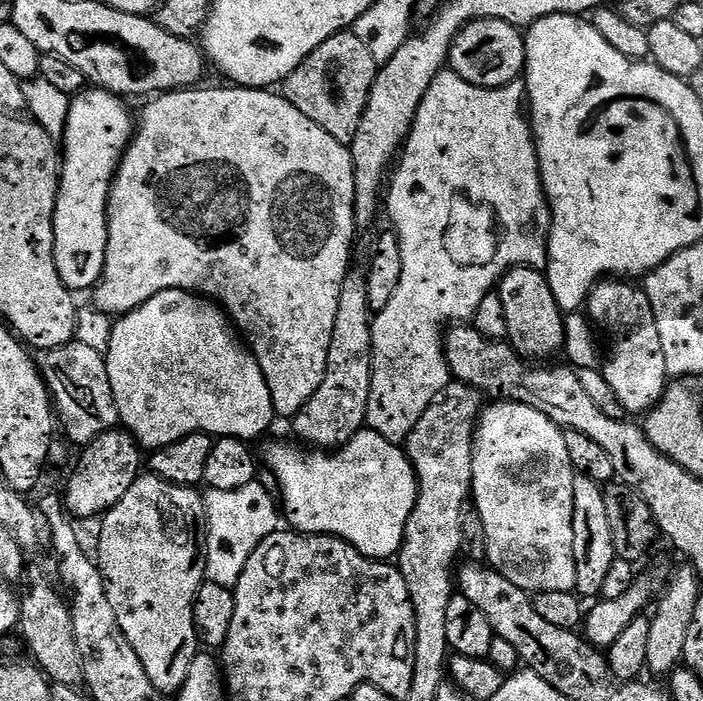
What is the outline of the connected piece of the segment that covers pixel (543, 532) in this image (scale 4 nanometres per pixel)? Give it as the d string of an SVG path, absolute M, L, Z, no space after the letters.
M512 400L489 404L492 405L489 408L487 405L476 421L471 495L474 512L476 508L480 528L484 531L487 563L529 594L574 589L581 598L599 597L610 566L614 566L618 559L614 538L610 534L610 517L606 515L603 487L579 475L572 467L570 453L566 450L565 429L546 418L542 410Z

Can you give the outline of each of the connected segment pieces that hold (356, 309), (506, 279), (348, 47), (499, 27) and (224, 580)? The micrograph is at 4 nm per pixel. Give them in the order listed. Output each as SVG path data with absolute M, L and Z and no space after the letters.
M353 267L342 282L342 294L338 298L338 318L334 318L334 334L330 338L330 354L326 354L326 374L322 386L314 390L314 395L306 406L291 421L296 431L295 439L316 450L338 450L350 438L365 431L370 402L370 382L372 381L372 321L374 313L366 298L367 271L363 267Z
M517 266L501 276L498 291L506 309L506 340L512 349L532 362L548 362L559 357L564 350L565 313L554 302L554 290L550 290L547 275L539 268Z
M345 30L326 38L318 50L311 52L284 79L282 94L291 104L298 106L310 122L318 122L330 138L338 138L338 142L350 146L354 142L354 134L358 134L358 122L362 122L377 71L378 65L366 43L352 30Z
M471 20L452 39L451 71L479 88L501 88L521 79L524 70L524 36L517 25L501 20Z
M258 480L237 490L207 489L203 497L206 525L205 579L209 583L233 589L250 555L261 542L279 529L278 504L273 493L267 491Z

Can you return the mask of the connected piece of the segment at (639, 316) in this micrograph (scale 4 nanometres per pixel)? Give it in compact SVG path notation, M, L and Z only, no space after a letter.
M605 278L592 287L586 315L593 325L608 328L612 349L606 352L602 371L618 402L622 402L625 413L647 414L662 399L670 383L666 354L662 354L662 337L658 334L658 322L654 322L650 298L639 283L624 278Z

